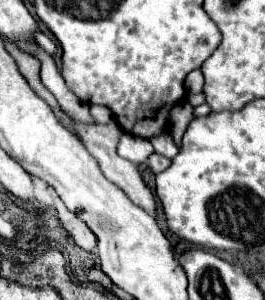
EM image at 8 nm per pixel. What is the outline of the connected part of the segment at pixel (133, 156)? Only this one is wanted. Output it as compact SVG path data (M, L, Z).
M127 132L121 134L119 138L119 144L117 144L117 154L133 164L141 164L145 162L151 154L153 154L153 146L149 140L143 140L143 138L137 138L137 136L131 136Z

